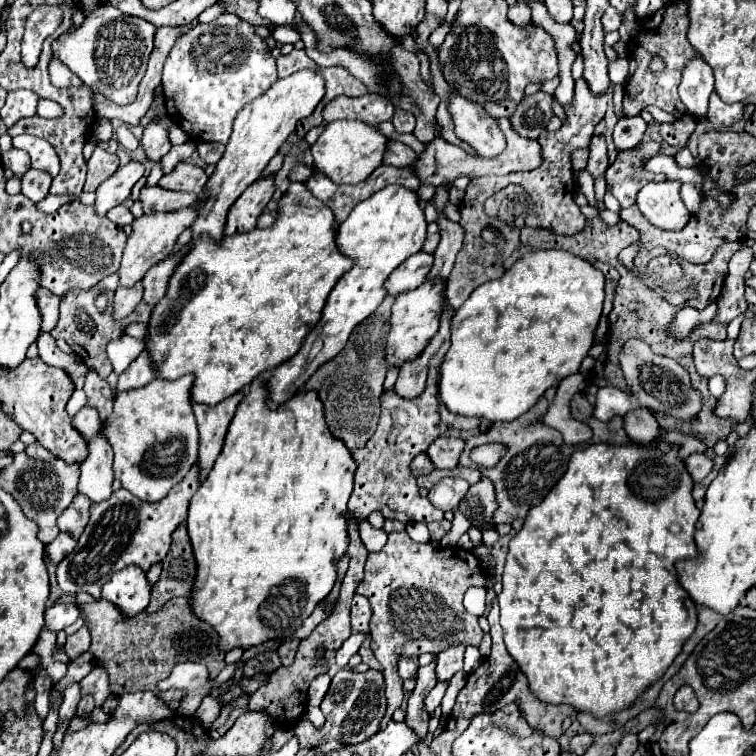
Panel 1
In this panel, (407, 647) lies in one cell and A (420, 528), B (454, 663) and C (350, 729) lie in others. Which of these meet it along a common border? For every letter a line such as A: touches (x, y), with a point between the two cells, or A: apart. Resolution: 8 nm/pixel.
A: touches (415, 540)
B: touches (450, 646)
C: touches (384, 699)

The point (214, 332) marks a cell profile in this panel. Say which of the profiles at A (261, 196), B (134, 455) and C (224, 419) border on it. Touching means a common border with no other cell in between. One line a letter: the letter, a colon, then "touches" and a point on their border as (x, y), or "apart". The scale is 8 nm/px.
A: touches (241, 232)
B: touches (182, 376)
C: touches (219, 401)

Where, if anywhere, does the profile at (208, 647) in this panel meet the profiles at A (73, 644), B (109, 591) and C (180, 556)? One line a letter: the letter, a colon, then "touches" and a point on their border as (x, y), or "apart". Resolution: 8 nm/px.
A: touches (90, 634)
B: touches (119, 608)
C: touches (166, 602)

